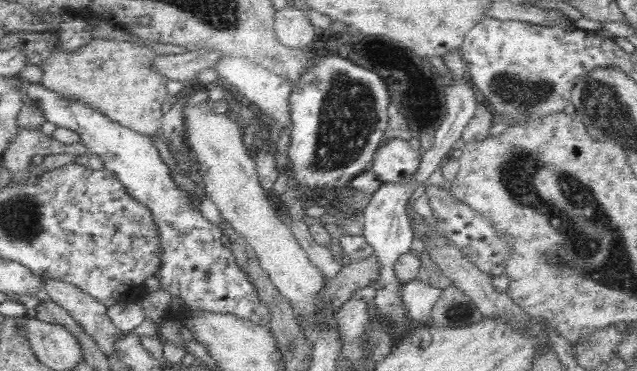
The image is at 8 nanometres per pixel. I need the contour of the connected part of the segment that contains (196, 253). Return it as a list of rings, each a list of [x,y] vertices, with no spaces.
[[[29,80],[24,81],[24,90],[26,90],[26,102],[38,104],[44,110],[46,121],[54,123],[56,127],[76,130],[80,134],[82,145],[87,147],[87,152],[99,155],[105,163],[105,168],[109,169],[125,187],[126,193],[138,203],[147,206],[151,211],[152,219],[158,228],[159,244],[162,246],[162,251],[159,252],[159,267],[153,277],[158,279],[162,286],[161,290],[165,290],[172,301],[182,301],[178,310],[165,313],[164,321],[182,323],[182,321],[186,322],[191,318],[198,318],[202,314],[225,314],[264,328],[269,326],[272,322],[273,311],[258,296],[258,286],[238,266],[238,259],[233,250],[230,247],[224,247],[220,225],[207,220],[202,215],[200,203],[194,203],[188,197],[188,193],[174,182],[170,174],[170,165],[162,159],[150,136],[122,127],[82,103],[70,102],[39,84],[31,83]]]

